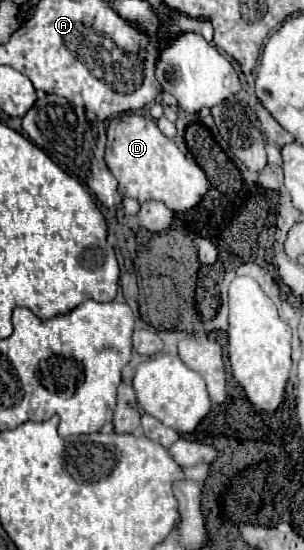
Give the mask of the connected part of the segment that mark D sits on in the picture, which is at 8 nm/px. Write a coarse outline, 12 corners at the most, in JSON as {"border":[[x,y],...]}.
{"border":[[110,119],[122,197],[192,209],[210,185],[154,119]]}

